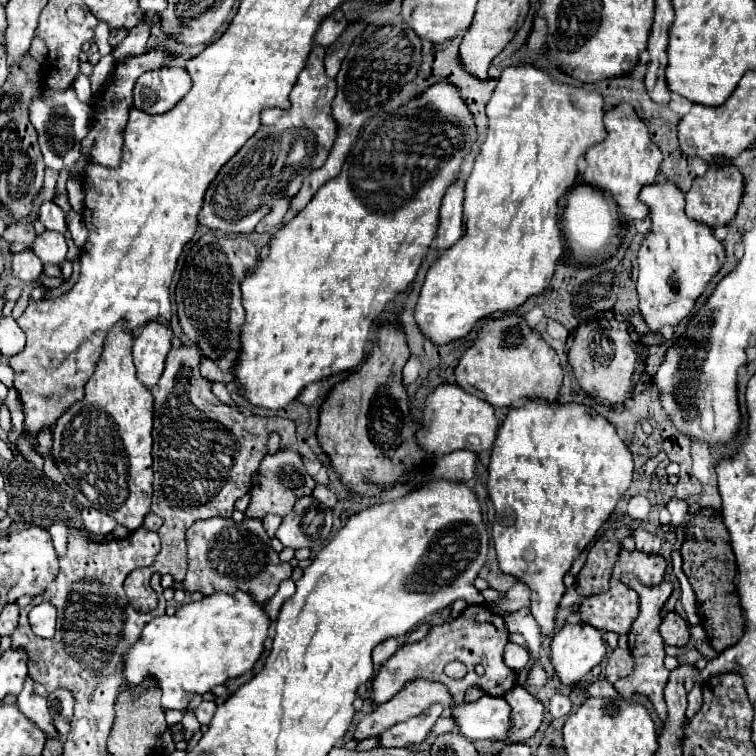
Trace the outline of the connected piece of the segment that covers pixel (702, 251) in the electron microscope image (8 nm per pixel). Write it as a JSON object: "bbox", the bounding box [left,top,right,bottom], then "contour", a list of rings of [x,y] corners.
{"bbox":[636,180,726,332],"contour":[[[672,180],[644,186],[640,200],[650,210],[652,228],[638,252],[640,270],[636,288],[640,298],[640,312],[646,324],[650,330],[660,332],[662,326],[676,326],[692,312],[698,296],[704,292],[710,278],[720,270],[726,254],[712,228],[706,228],[706,224],[686,216],[684,192]]]}

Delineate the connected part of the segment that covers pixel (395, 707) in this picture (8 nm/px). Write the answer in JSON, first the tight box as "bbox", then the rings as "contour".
{"bbox":[356,680,456,740],"contour":[[[432,680],[408,682],[406,688],[402,688],[392,700],[380,704],[374,712],[366,714],[360,720],[356,728],[356,738],[364,740],[368,736],[378,736],[398,722],[420,716],[432,704],[442,704],[444,710],[452,710],[456,702],[444,684]]]}

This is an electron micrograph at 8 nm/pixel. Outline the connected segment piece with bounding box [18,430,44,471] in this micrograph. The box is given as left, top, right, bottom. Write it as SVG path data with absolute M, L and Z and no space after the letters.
M23 430L18 440L18 450L21 455L29 462L32 462L36 469L42 471L44 460L32 448L31 435Z

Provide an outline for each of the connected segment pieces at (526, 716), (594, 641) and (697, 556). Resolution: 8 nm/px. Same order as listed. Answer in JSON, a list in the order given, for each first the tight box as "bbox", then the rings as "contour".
[{"bbox":[504,686,544,742],"contour":[[[514,686],[504,698],[512,706],[514,720],[514,732],[510,734],[508,742],[526,742],[542,724],[544,704],[522,686]]]},{"bbox":[550,622,604,686],"contour":[[[586,622],[566,624],[550,642],[550,660],[564,686],[580,682],[604,656],[602,632]]]},{"bbox":[682,508,744,652],"contour":[[[704,508],[700,514],[688,520],[686,540],[682,544],[682,560],[684,560],[682,568],[696,594],[698,616],[708,634],[708,644],[716,652],[722,652],[724,648],[736,644],[744,634],[744,616],[742,616],[740,596],[734,584],[736,562],[734,562],[732,546],[728,542],[714,542],[714,550],[712,550],[712,534],[728,534],[718,512]]]}]

